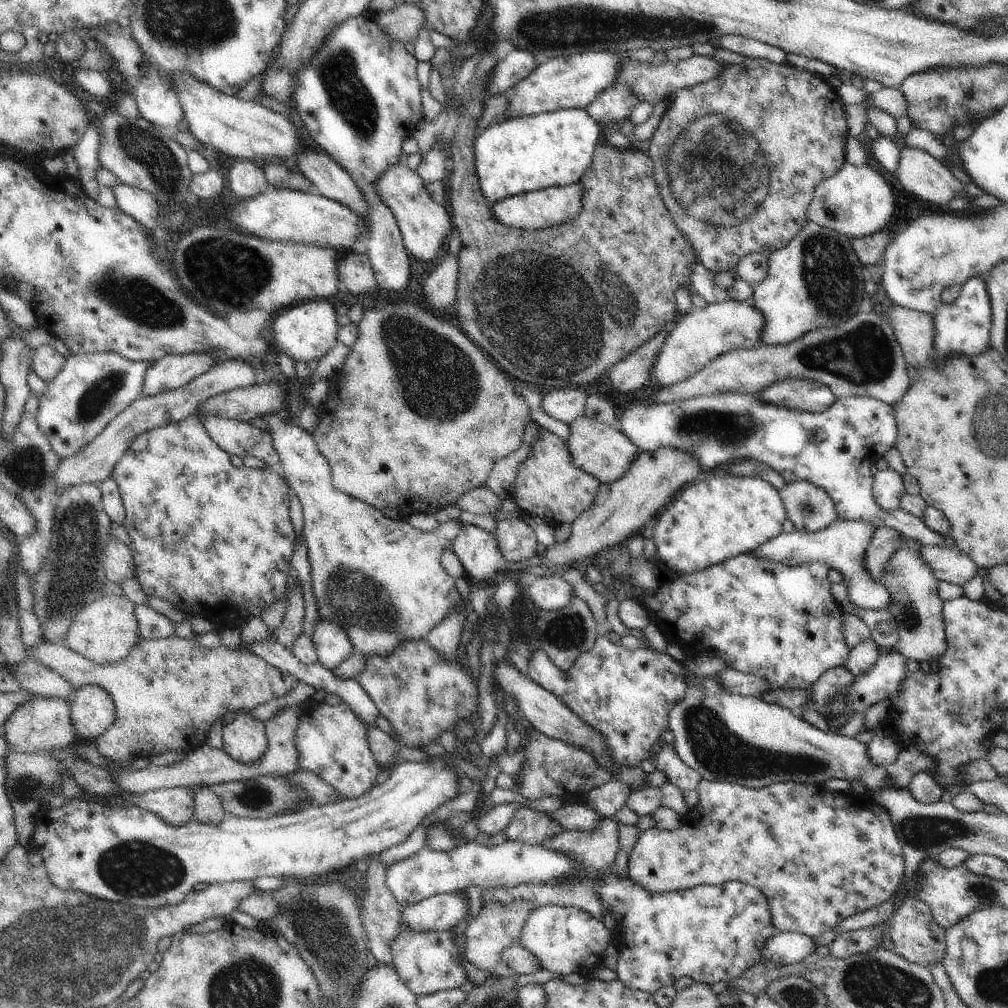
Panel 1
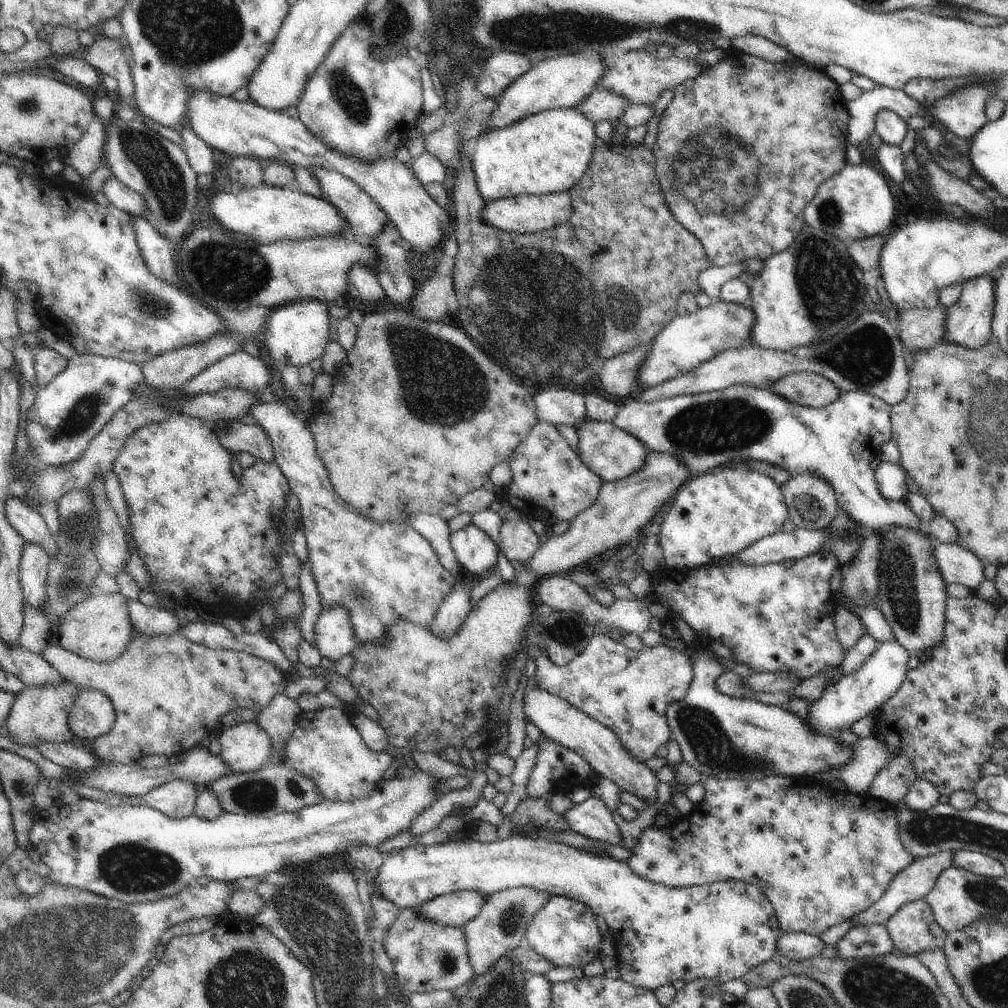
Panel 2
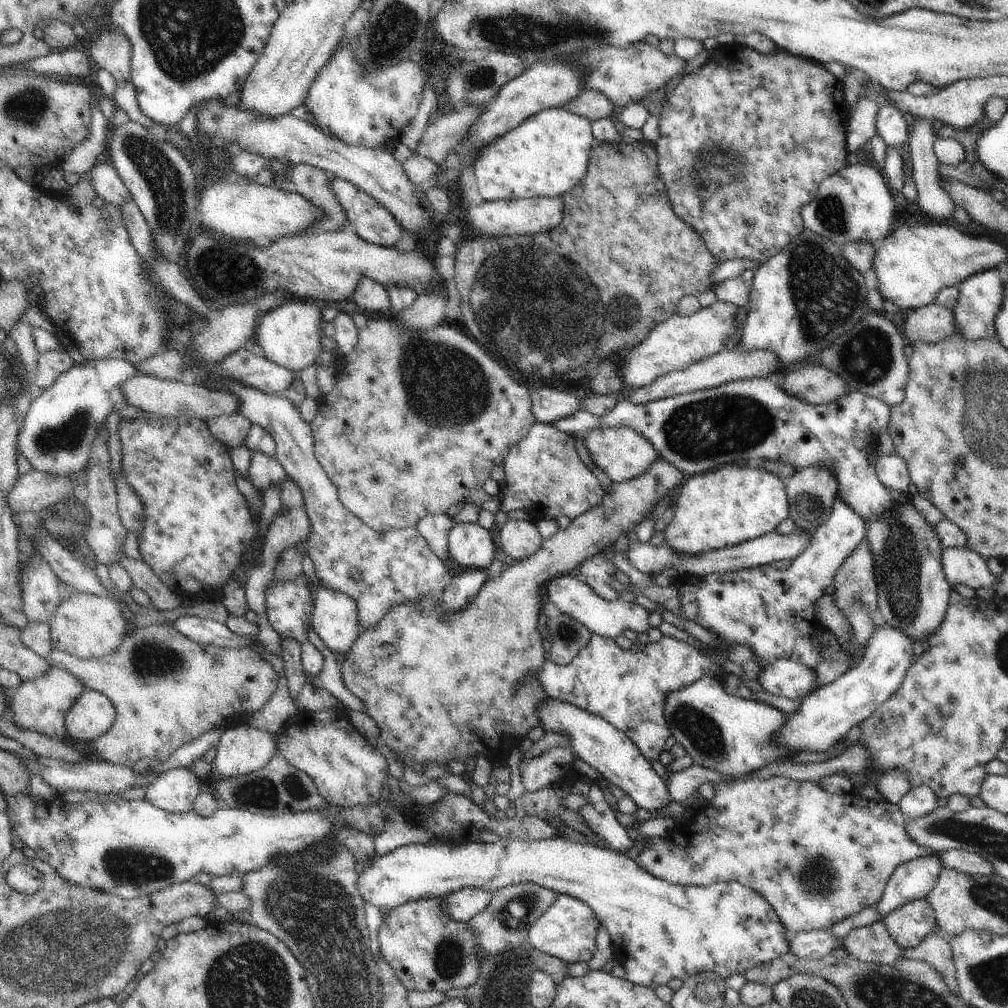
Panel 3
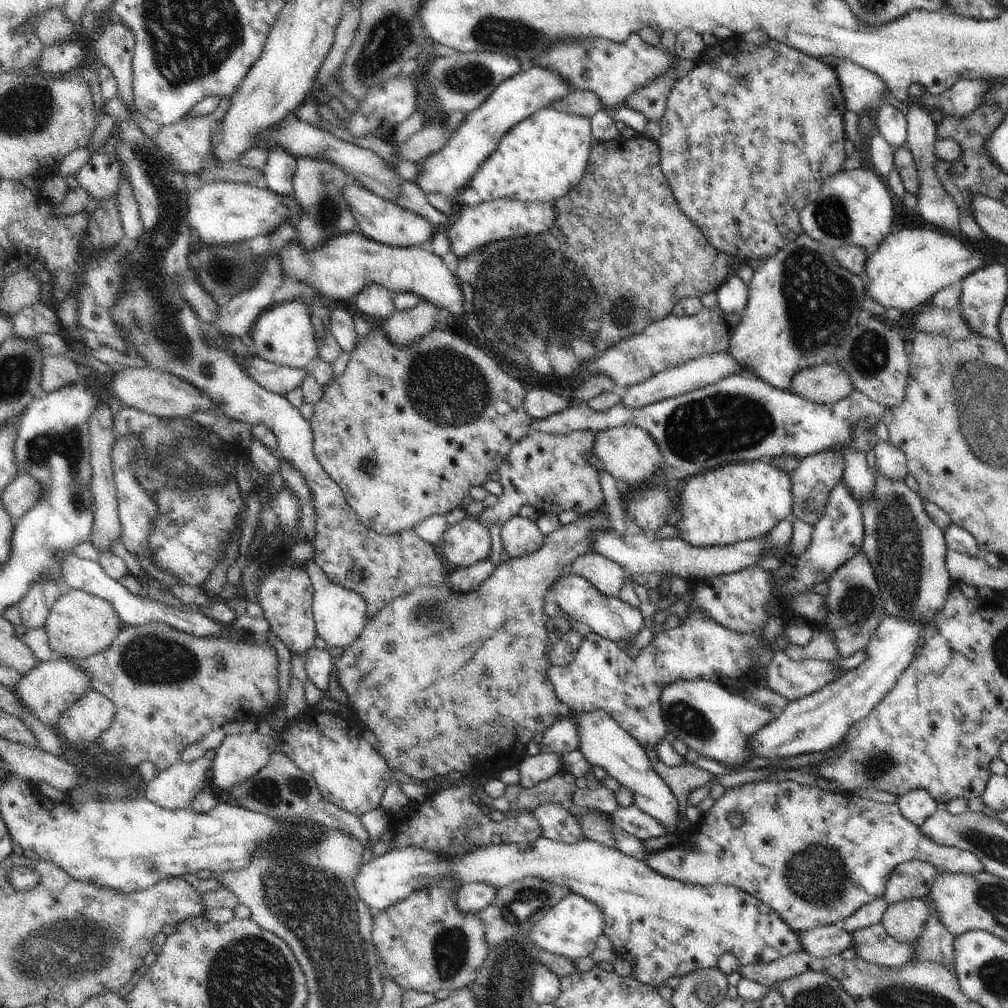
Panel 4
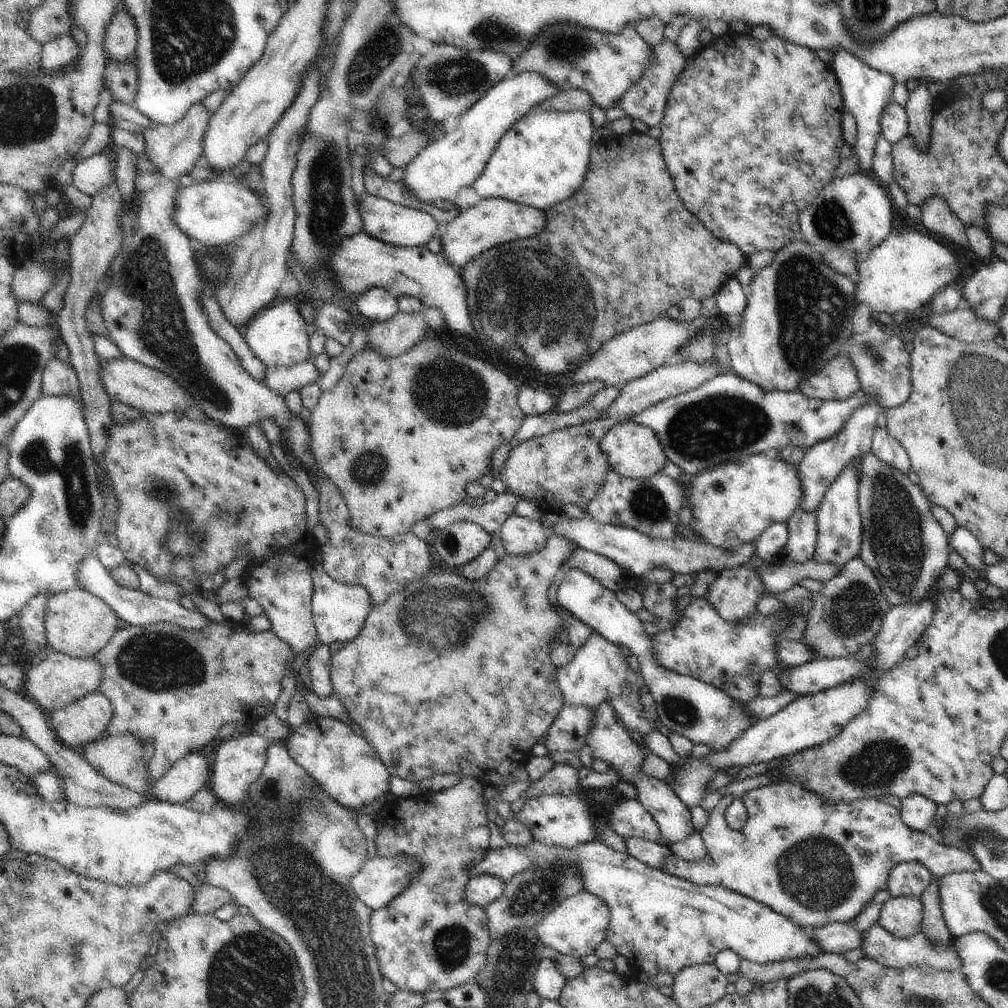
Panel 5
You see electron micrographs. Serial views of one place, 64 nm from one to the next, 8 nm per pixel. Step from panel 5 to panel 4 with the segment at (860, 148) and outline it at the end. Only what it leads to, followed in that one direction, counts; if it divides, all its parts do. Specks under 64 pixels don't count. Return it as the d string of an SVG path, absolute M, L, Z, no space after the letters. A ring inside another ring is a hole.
M837 60L833 70L837 72L841 84L845 108L855 112L857 116L863 116L869 110L877 114L879 94L887 88L881 76L875 76L865 68L851 64L851 60Z

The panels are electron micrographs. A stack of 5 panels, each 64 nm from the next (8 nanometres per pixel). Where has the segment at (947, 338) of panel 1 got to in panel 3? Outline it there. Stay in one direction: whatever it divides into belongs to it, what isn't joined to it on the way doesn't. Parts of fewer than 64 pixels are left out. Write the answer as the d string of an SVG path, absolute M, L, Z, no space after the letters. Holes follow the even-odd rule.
M997 268L991 272L979 272L979 274L963 280L959 284L959 300L953 308L953 320L955 320L955 328L957 328L955 336L961 336L963 340L969 340L969 342L995 338L995 322L993 320L999 312L1001 300L1003 300L1003 282L997 276Z

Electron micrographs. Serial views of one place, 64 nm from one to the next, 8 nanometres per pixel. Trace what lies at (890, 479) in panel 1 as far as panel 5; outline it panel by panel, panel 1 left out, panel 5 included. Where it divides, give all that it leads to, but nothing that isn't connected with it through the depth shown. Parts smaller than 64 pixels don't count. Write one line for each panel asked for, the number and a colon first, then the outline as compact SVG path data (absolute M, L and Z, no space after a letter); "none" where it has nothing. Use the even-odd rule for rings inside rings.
2: M881 462L873 472L873 480L877 482L877 492L887 502L901 502L909 492L907 488L907 472L901 466Z
3: M897 454L895 456L879 456L877 466L875 466L877 480L885 486L887 494L907 494L907 484L909 472L905 466L905 460L901 460Z
4: M875 440L873 452L875 452L875 466L883 478L887 478L891 482L905 480L905 476L909 472L905 452L901 452L897 446L885 444L881 440Z
5: M877 428L875 436L873 436L871 452L873 452L883 464L891 466L893 470L903 472L903 474L911 472L911 462L909 462L907 452L903 450L903 446L901 446L895 438L891 438L891 436L887 434L887 430L879 430L879 428Z

